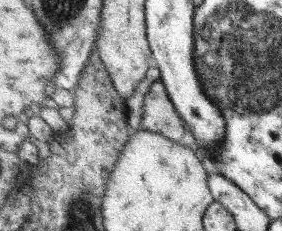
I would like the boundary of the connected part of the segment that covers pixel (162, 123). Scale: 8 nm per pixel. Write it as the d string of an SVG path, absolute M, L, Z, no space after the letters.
M159 80L152 83L149 92L144 98L141 113L141 129L159 132L165 135L166 138L172 139L175 142L181 141L185 137L186 124L184 119L176 110L176 107L169 95L167 94L165 84Z

